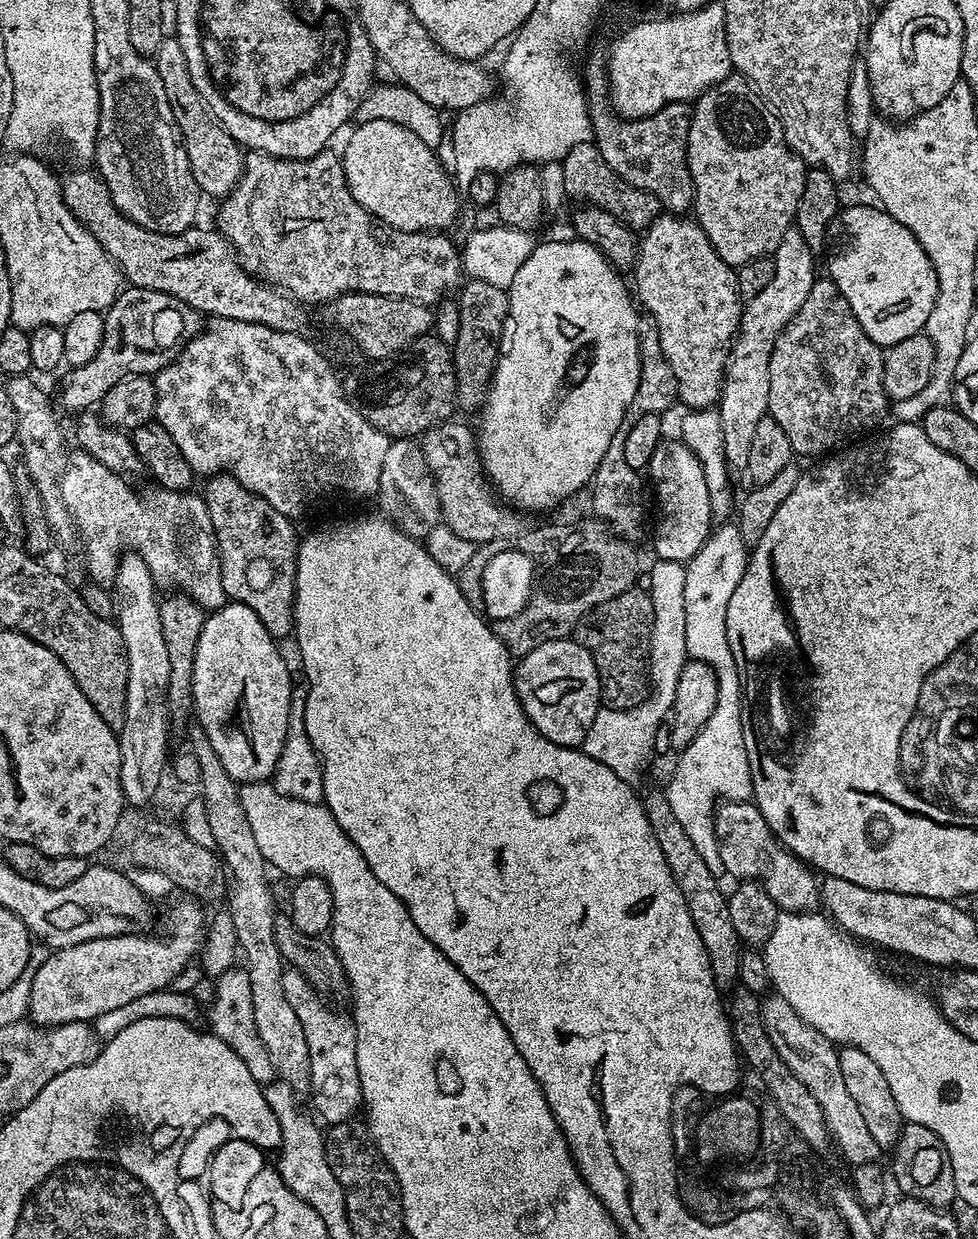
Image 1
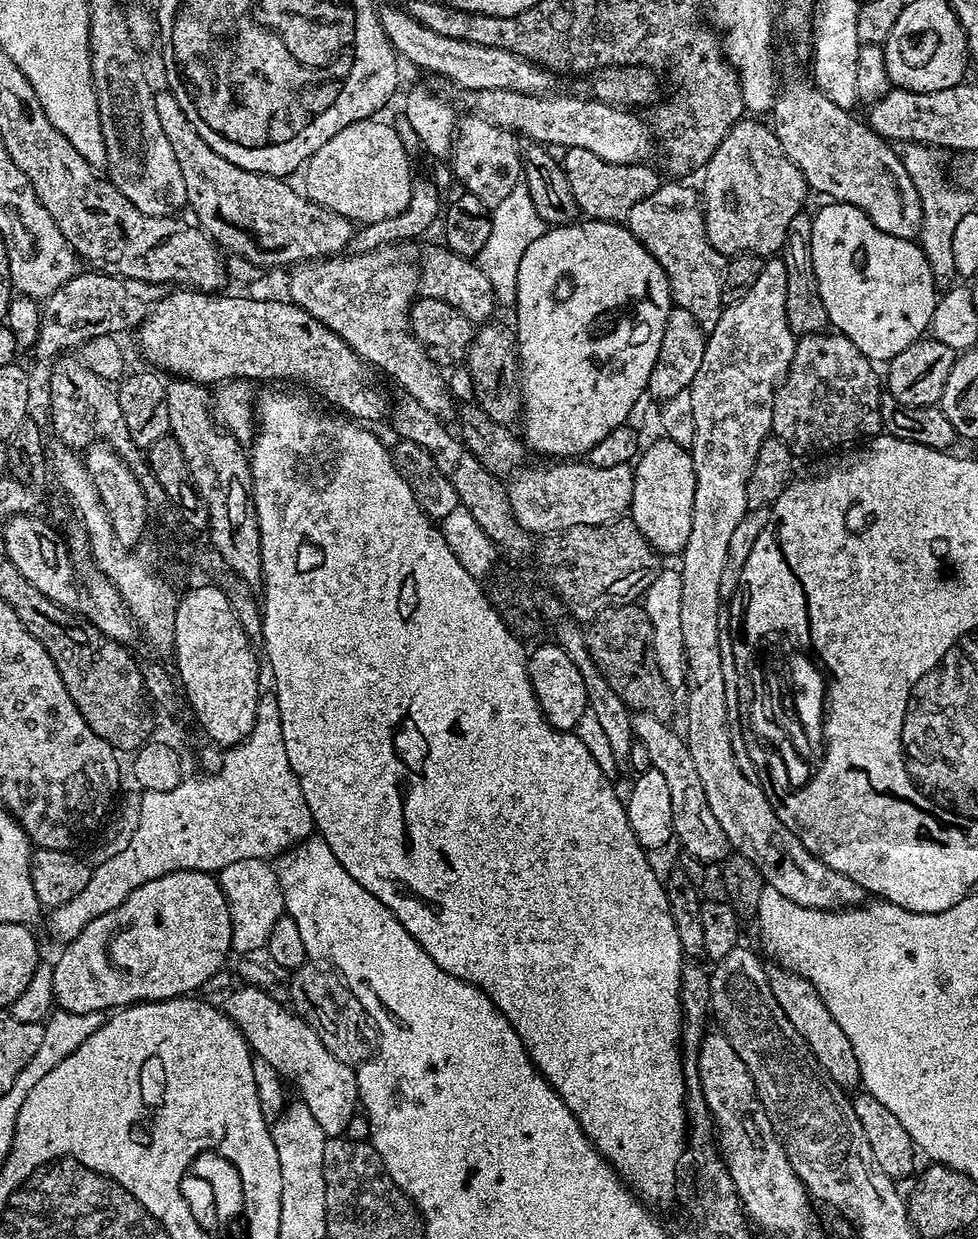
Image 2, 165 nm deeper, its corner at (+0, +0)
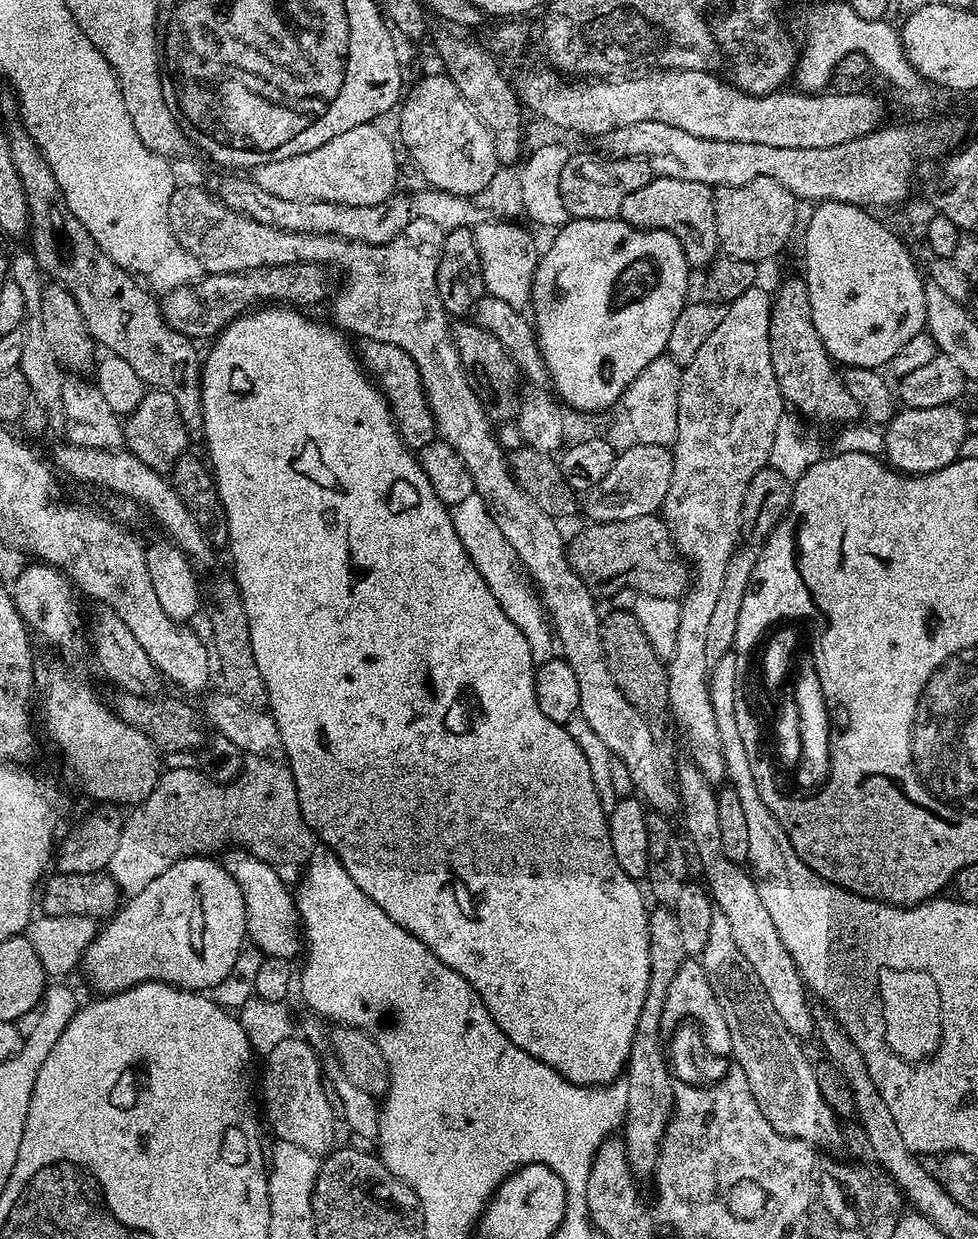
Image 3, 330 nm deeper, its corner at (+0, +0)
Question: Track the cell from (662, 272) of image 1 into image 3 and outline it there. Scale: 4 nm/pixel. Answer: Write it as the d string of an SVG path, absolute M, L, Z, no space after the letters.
M656 176L642 190L634 190L622 202L619 219L634 229L665 228L678 238L693 269L707 269L718 256L716 243L716 198L713 189L702 182Z

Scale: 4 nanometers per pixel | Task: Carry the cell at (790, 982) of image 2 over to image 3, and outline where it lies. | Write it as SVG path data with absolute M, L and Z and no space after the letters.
M684 762L674 779L680 797L679 815L684 816L683 835L694 856L696 851L696 856L700 859L700 868L704 871L702 880L708 895L712 897L715 911L726 914L726 922L730 922L730 931L734 934L734 943L738 950L742 950L742 954L746 954L746 962L750 962L754 974L758 974L758 982L762 982L762 990L766 990L774 1010L782 1017L786 1030L790 1030L790 1034L798 1038L808 1035L811 1037L816 1030L816 1017L814 1008L808 1005L810 992L804 983L800 967L794 962L790 950L786 950L782 934L778 934L778 926L774 926L774 921L770 919L766 905L758 895L758 886L752 881L751 871L744 864L730 862L730 858L722 854L717 789L691 762Z

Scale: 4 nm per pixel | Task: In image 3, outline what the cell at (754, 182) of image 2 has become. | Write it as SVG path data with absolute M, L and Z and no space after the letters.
M760 176L737 188L721 187L716 198L716 243L730 258L761 262L776 256L792 236L796 224L796 195L786 186Z

